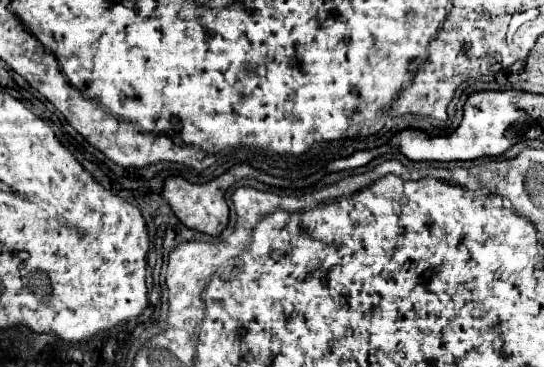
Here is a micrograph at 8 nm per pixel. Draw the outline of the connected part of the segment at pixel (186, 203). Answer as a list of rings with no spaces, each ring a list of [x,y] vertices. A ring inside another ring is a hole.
[[[235,165],[227,173],[223,173],[221,177],[217,177],[217,179],[213,179],[209,183],[203,183],[203,185],[189,183],[183,177],[171,177],[171,179],[165,181],[163,197],[171,205],[173,213],[179,217],[179,221],[183,225],[187,225],[189,229],[195,229],[199,233],[205,233],[205,235],[211,235],[211,237],[219,237],[225,231],[227,223],[229,223],[229,207],[225,205],[225,191],[233,183],[237,183],[241,179],[259,179],[259,171],[249,167],[249,165]]]

